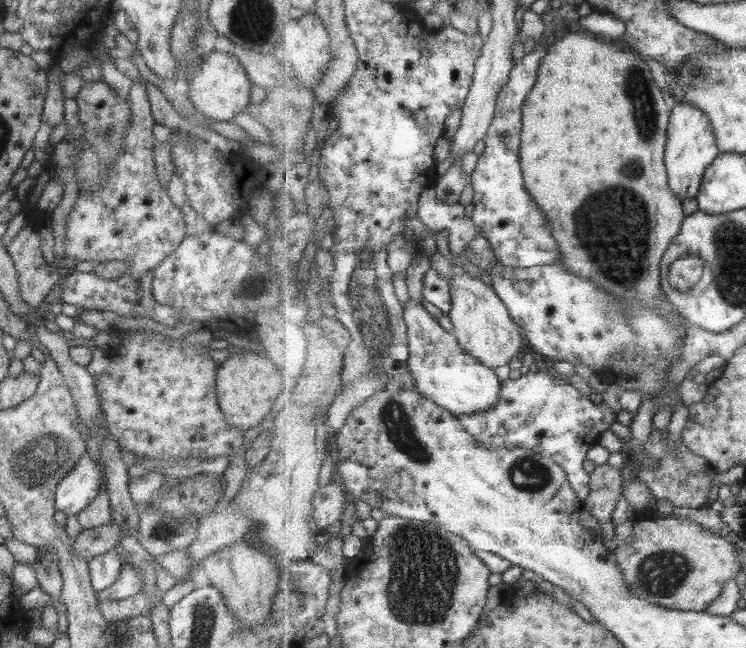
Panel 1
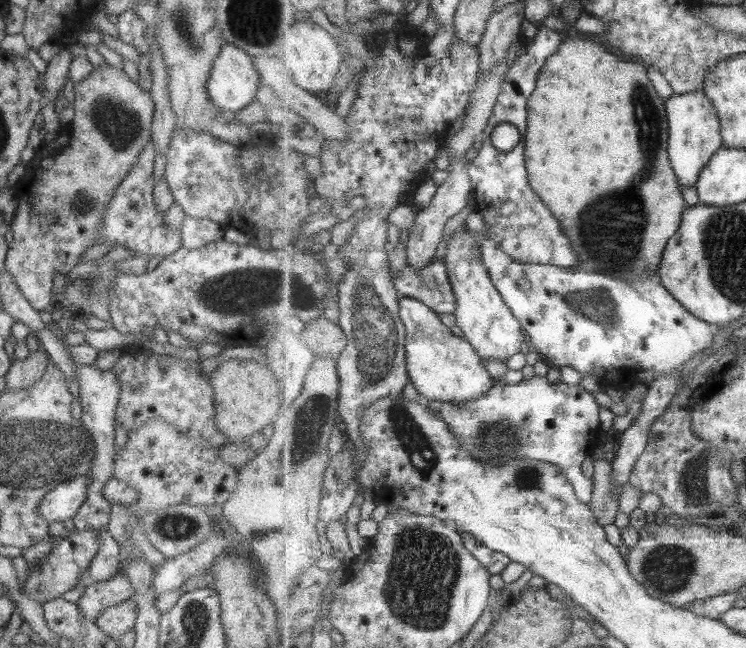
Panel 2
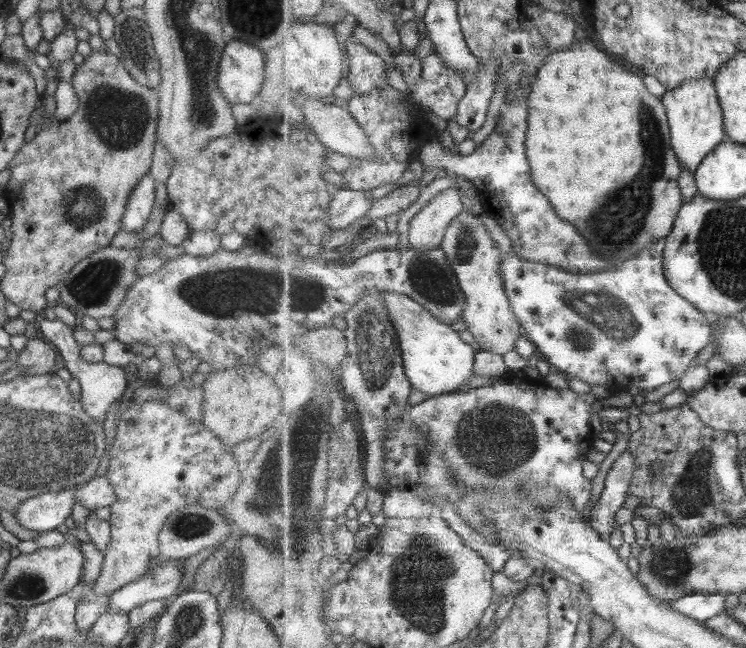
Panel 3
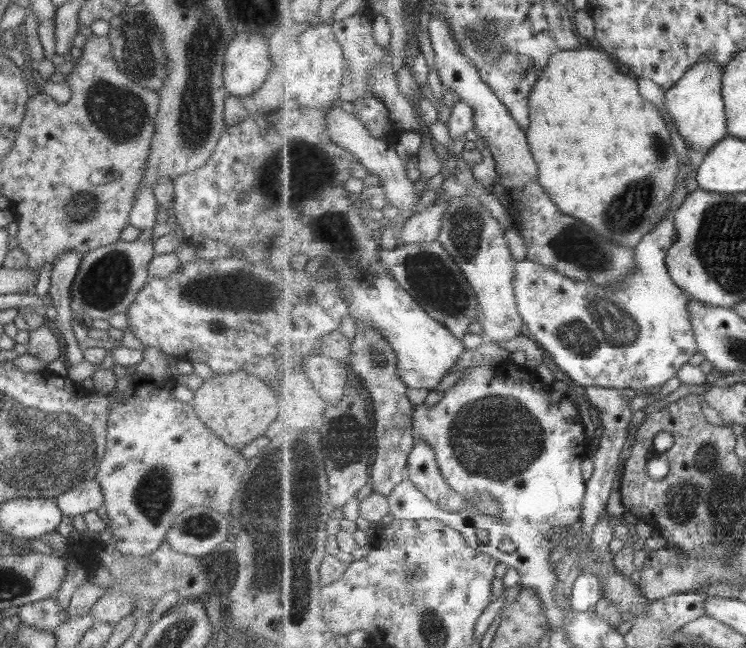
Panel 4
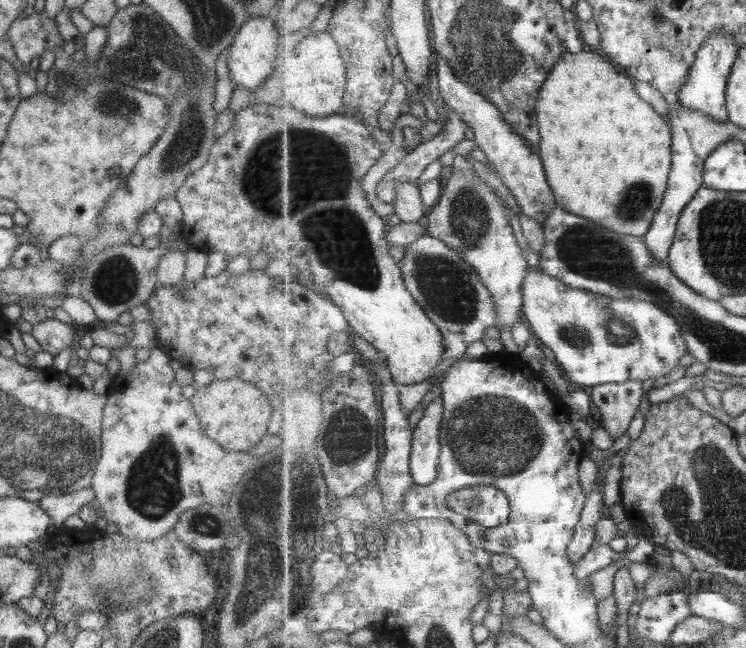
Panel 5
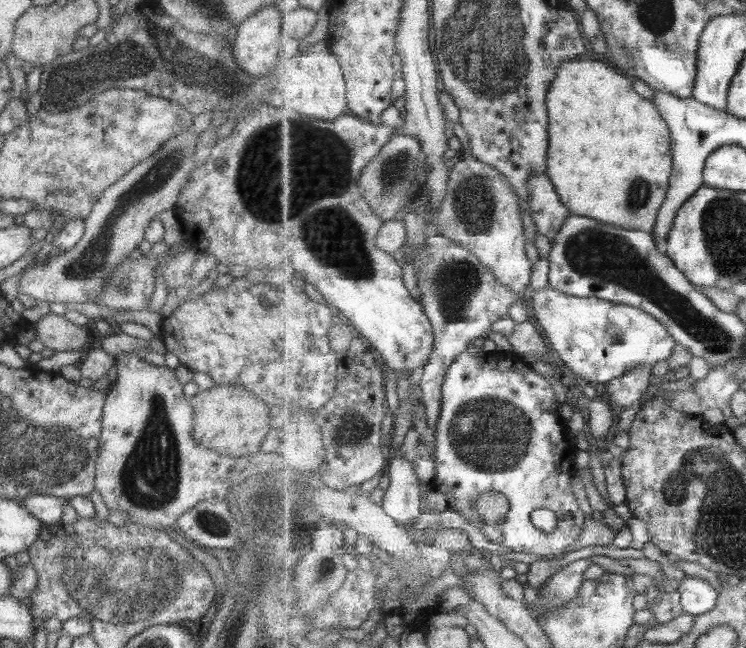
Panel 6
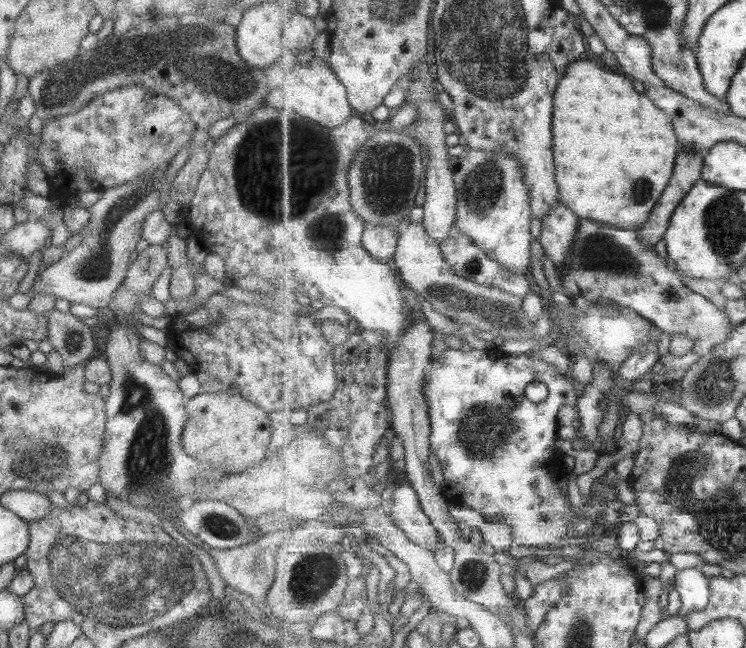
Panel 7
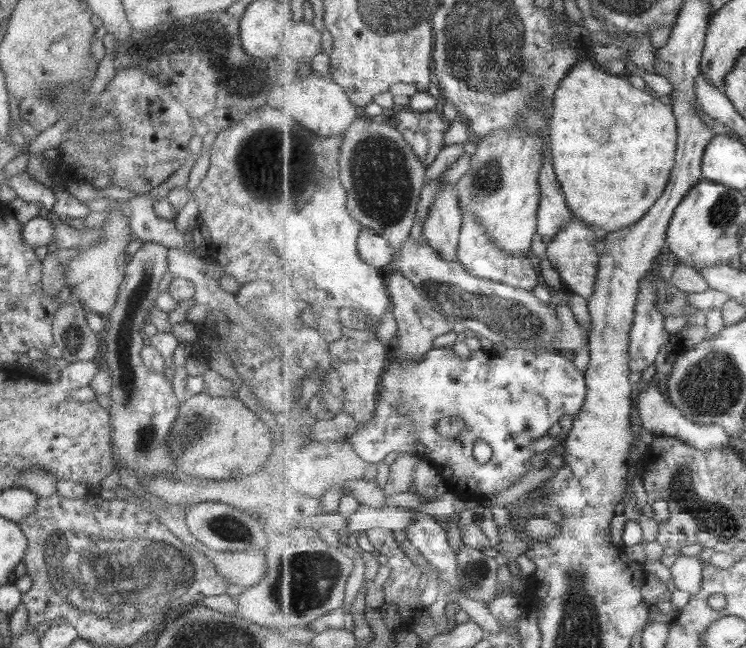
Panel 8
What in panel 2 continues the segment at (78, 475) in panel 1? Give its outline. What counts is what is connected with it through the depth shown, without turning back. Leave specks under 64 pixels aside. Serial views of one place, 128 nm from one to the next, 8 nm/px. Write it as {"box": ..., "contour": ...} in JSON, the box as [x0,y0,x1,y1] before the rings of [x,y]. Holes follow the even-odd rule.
{"box":[37,473,90,522],"contour":[[[87,473],[87,475],[66,480],[46,492],[37,503],[38,516],[47,522],[67,522],[85,500],[89,480],[90,475]]]}

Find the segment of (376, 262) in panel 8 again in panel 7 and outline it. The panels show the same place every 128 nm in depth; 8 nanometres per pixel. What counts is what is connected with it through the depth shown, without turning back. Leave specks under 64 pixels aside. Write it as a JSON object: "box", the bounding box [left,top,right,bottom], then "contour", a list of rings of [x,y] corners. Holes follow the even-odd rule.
{"box":[363,223,399,263],"contour":[[[366,223],[363,245],[377,260],[388,263],[394,260],[399,237],[397,228]]]}

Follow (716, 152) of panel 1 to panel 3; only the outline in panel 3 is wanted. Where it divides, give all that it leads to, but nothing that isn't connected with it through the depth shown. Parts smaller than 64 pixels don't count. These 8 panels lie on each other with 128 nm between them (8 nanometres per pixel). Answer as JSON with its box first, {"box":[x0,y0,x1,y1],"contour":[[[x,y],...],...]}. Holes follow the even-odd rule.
{"box":[661,77,727,171],"contour":[[[703,77],[685,81],[676,89],[661,96],[670,122],[672,145],[683,167],[695,171],[712,150],[727,140],[724,124],[724,108],[718,96],[714,78]]]}

